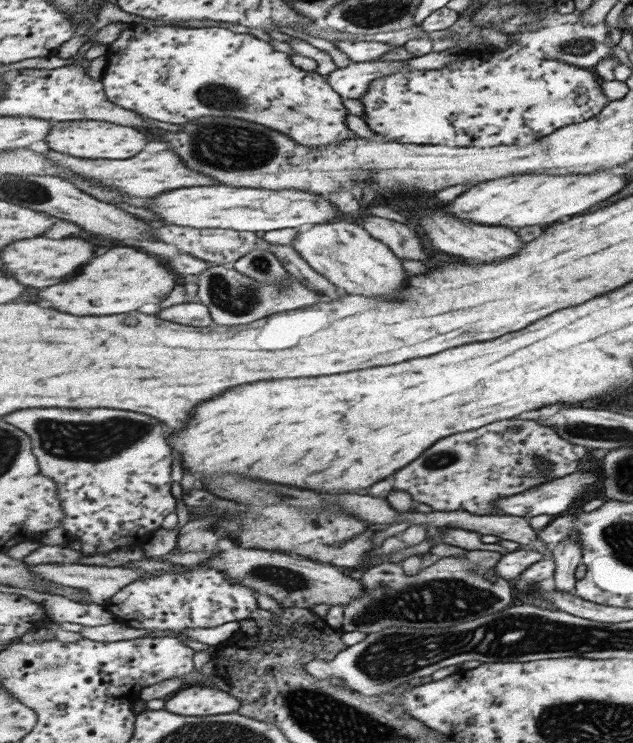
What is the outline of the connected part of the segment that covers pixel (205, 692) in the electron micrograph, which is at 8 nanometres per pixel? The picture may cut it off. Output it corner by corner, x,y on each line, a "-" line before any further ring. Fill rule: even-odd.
207,683
183,686
165,703
164,708
173,711
173,714
204,717
237,713
241,702
230,692
223,692

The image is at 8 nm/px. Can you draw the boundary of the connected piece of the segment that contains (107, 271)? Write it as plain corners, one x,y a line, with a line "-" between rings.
117,246
107,254
95,258
69,282
61,282
47,290
39,292
39,300
51,302
55,310
77,314
77,316
107,316
107,314
125,314
139,310
145,304
159,304
167,300
169,292
175,288
177,278
167,266
163,266
155,256
139,252
135,248

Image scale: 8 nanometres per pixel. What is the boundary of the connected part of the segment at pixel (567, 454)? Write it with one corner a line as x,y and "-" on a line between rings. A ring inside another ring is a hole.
515,417
500,420
492,425
477,430
470,430
463,434
453,434
451,438
441,440
431,449
413,460
405,470
398,470
394,474
395,489
405,490
413,495
414,500
427,504
435,511
467,510
477,515
499,515
495,502
501,498
508,498
532,489
537,485
544,485
554,478
561,478
580,469
583,459
575,452
575,444
559,435
555,427
543,425
537,420
522,420
-
545,462
549,469
539,469
537,464

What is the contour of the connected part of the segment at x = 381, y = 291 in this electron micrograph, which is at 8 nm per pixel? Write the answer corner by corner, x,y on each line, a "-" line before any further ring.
337,221
305,227
295,237
293,247
319,274
323,274
344,293
397,296
407,280
407,272
393,250
376,239
359,221

